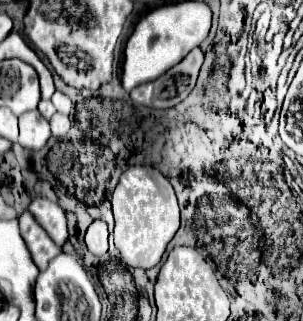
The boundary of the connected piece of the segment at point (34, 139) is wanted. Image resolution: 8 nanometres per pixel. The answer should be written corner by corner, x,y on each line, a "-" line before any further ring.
26,112
20,116
20,138
18,144
28,150
40,150
46,146
50,138
50,126
48,120
38,112

